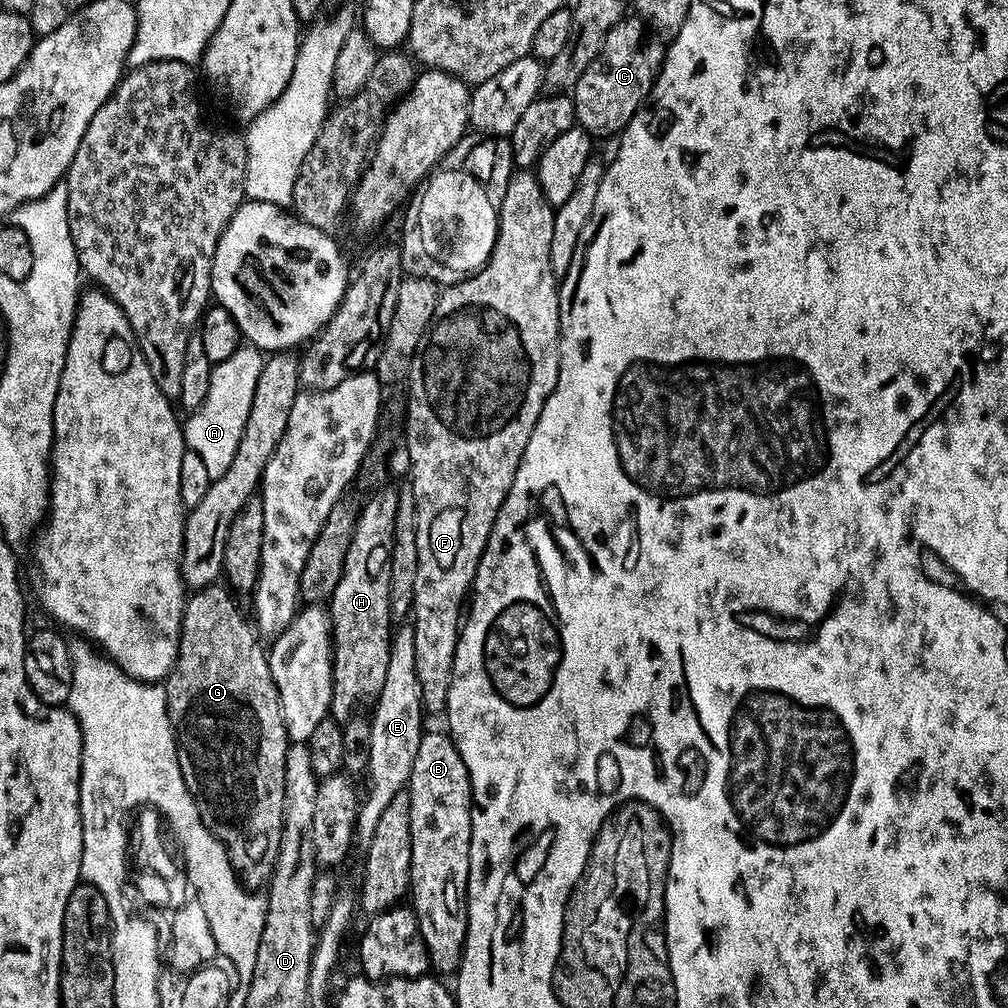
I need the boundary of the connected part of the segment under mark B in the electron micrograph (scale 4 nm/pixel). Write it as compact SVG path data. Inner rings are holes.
M425 731L422 742L418 742L418 755L414 758L414 770L410 772L406 791L410 798L410 907L416 913L431 971L436 974L452 974L460 966L468 933L468 875L473 803L472 783L466 762L462 762L462 754L458 754L456 743L447 731Z

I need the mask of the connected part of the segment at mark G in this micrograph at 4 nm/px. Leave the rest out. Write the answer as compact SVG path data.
M213 582L206 588L197 588L187 597L184 606L184 617L180 627L180 641L178 642L178 654L172 667L172 671L166 677L163 685L168 703L168 717L172 723L172 730L176 734L176 746L178 749L178 762L182 770L182 778L190 790L190 794L196 799L196 809L210 834L214 834L217 840L228 850L232 861L232 867L236 869L241 881L249 889L260 890L269 883L274 867L274 857L280 851L280 839L284 829L284 799L286 798L286 754L288 753L289 739L284 715L280 709L280 695L274 686L274 678L270 674L268 665L268 653L265 645L260 645L258 633L251 623L244 621L242 613L236 609L233 593L227 587Z

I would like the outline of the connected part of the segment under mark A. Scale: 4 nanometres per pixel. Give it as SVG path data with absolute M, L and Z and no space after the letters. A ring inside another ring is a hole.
M242 346L230 357L227 364L215 365L206 402L183 423L187 449L196 452L204 460L204 466L212 480L221 477L229 469L230 462L237 453L238 442L241 441L242 430L245 429L246 419L249 418L254 388L257 386L263 361L259 351L250 346Z

